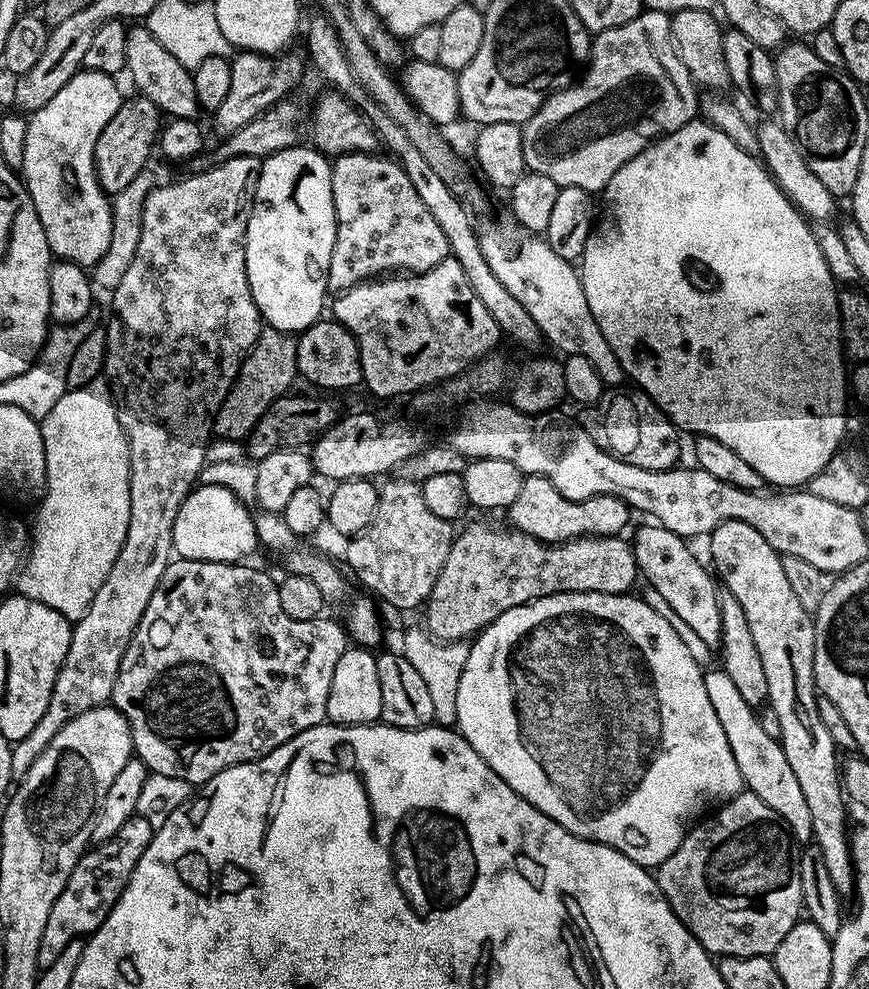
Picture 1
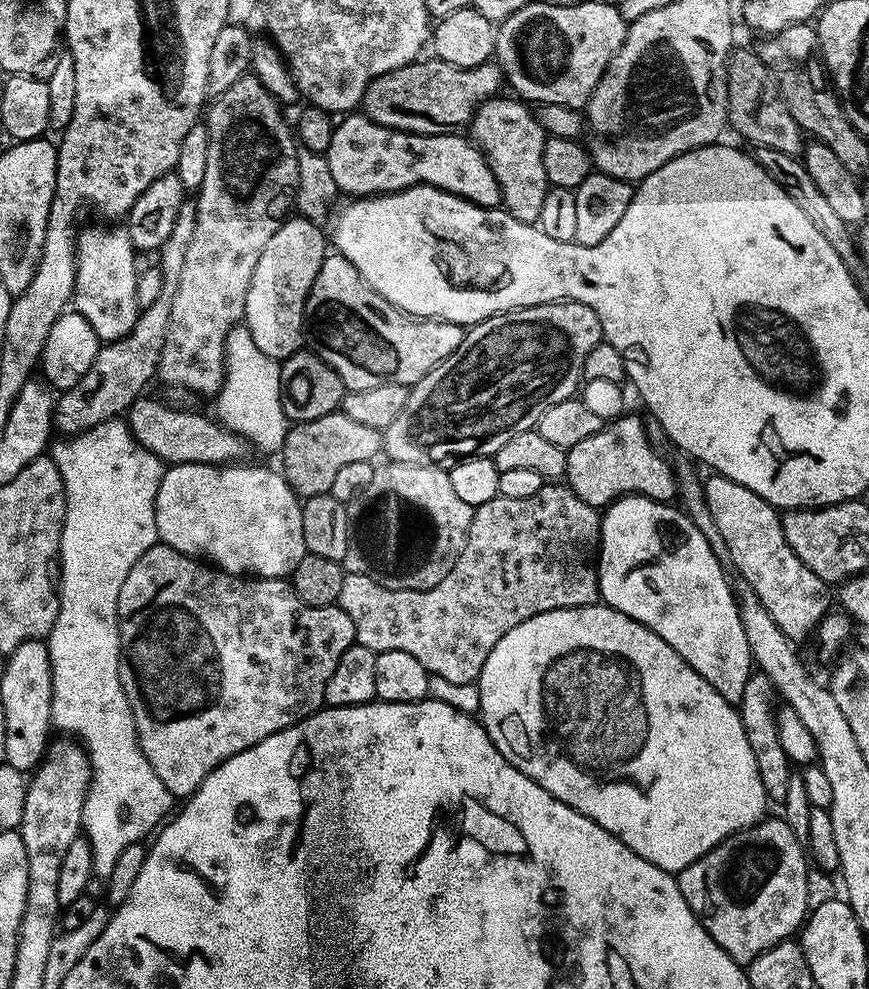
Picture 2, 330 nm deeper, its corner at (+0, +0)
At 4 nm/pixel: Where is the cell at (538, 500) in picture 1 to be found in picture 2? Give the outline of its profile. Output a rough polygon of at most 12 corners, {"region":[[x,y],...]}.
{"region":[[625,414],[567,449],[566,483],[603,510],[672,502],[678,476]]}

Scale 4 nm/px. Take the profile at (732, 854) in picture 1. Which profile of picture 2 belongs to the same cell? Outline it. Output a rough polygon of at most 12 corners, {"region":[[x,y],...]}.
{"region":[[782,818],[679,872],[710,938],[747,966],[810,912],[805,845]]}

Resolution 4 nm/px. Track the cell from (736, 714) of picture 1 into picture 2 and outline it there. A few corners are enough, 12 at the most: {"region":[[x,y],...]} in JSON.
{"region":[[675,503],[603,509],[600,600],[736,706],[753,674],[733,585]]}

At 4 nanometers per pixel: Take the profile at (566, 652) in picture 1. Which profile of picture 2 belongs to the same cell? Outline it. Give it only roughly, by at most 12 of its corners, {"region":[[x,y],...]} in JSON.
{"region":[[597,602],[490,650],[479,719],[679,874],[770,807],[739,711]]}

